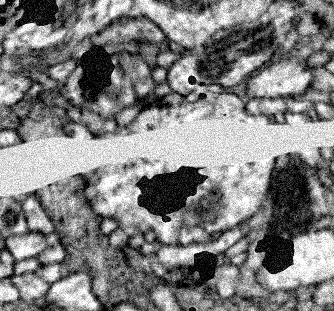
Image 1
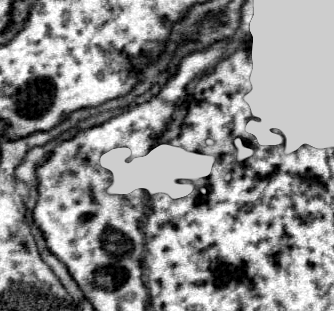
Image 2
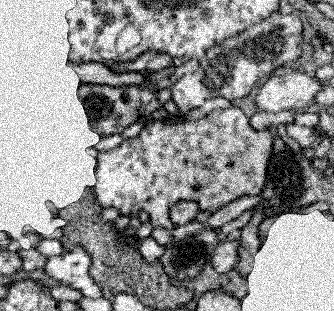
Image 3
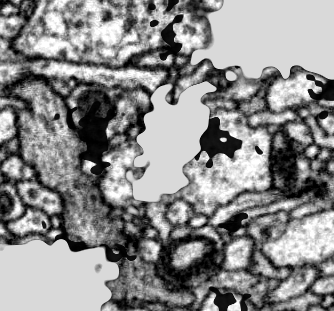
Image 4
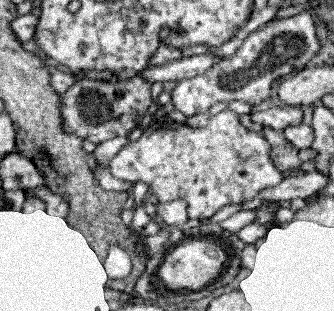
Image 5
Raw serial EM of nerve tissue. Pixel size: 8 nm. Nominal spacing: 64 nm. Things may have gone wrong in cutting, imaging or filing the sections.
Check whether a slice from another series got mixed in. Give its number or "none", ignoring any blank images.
2

